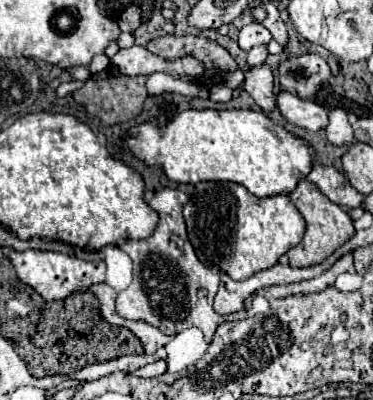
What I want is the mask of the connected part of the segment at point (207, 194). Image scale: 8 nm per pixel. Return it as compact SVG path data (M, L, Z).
M199 182L183 208L183 216L197 258L205 266L225 270L225 274L229 274L233 280L247 280L255 272L275 266L279 256L299 244L305 232L305 220L289 196L277 194L269 198L257 198L245 186L233 182Z

